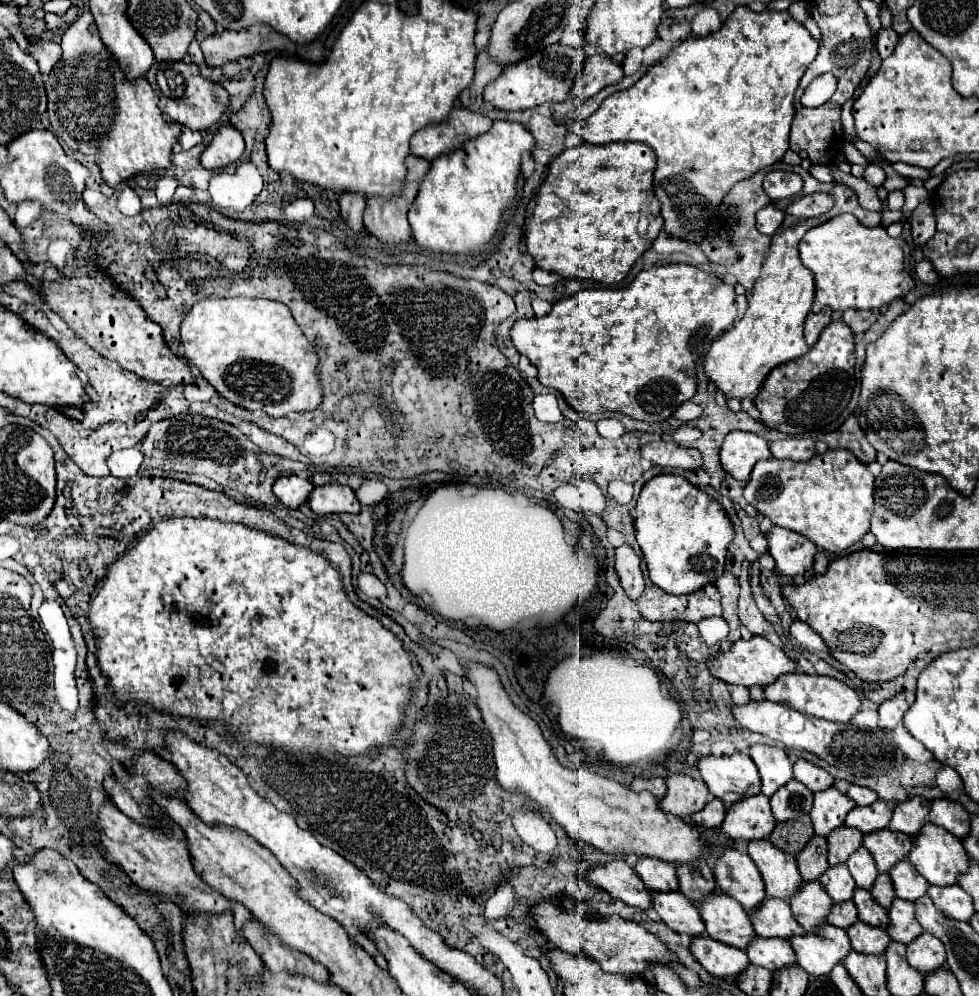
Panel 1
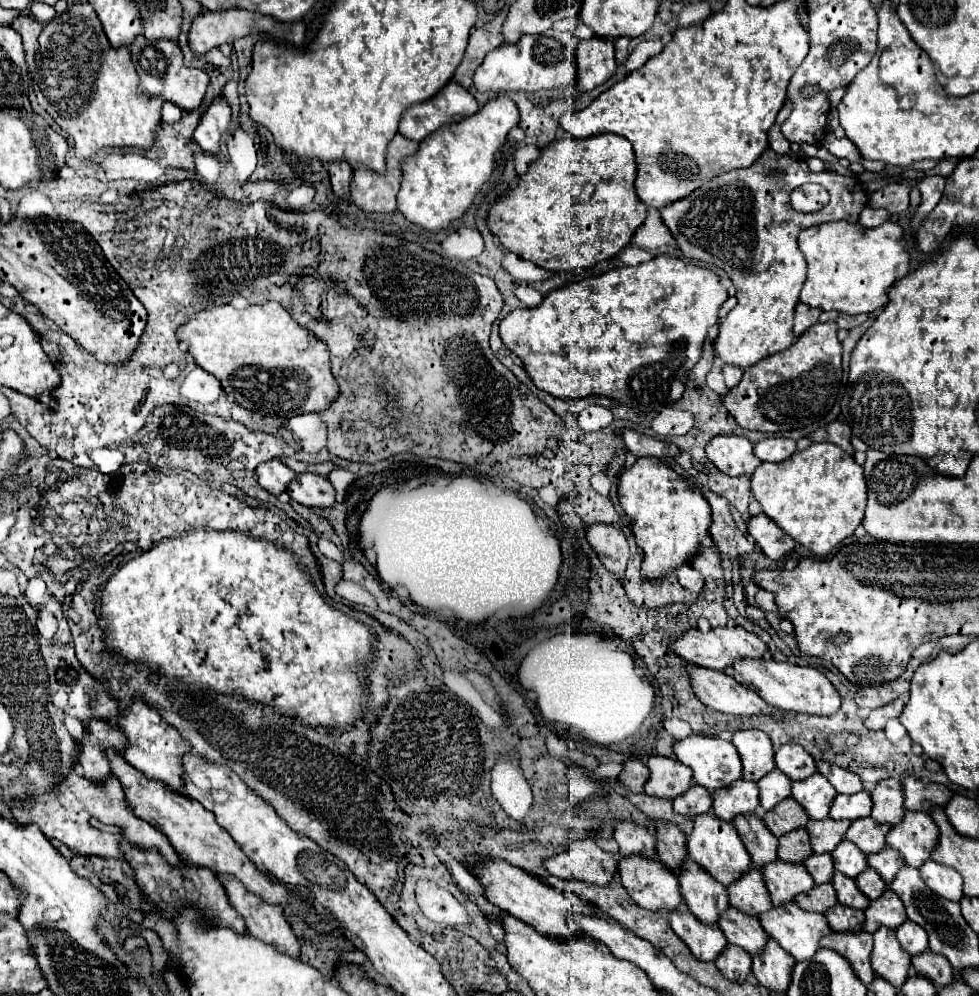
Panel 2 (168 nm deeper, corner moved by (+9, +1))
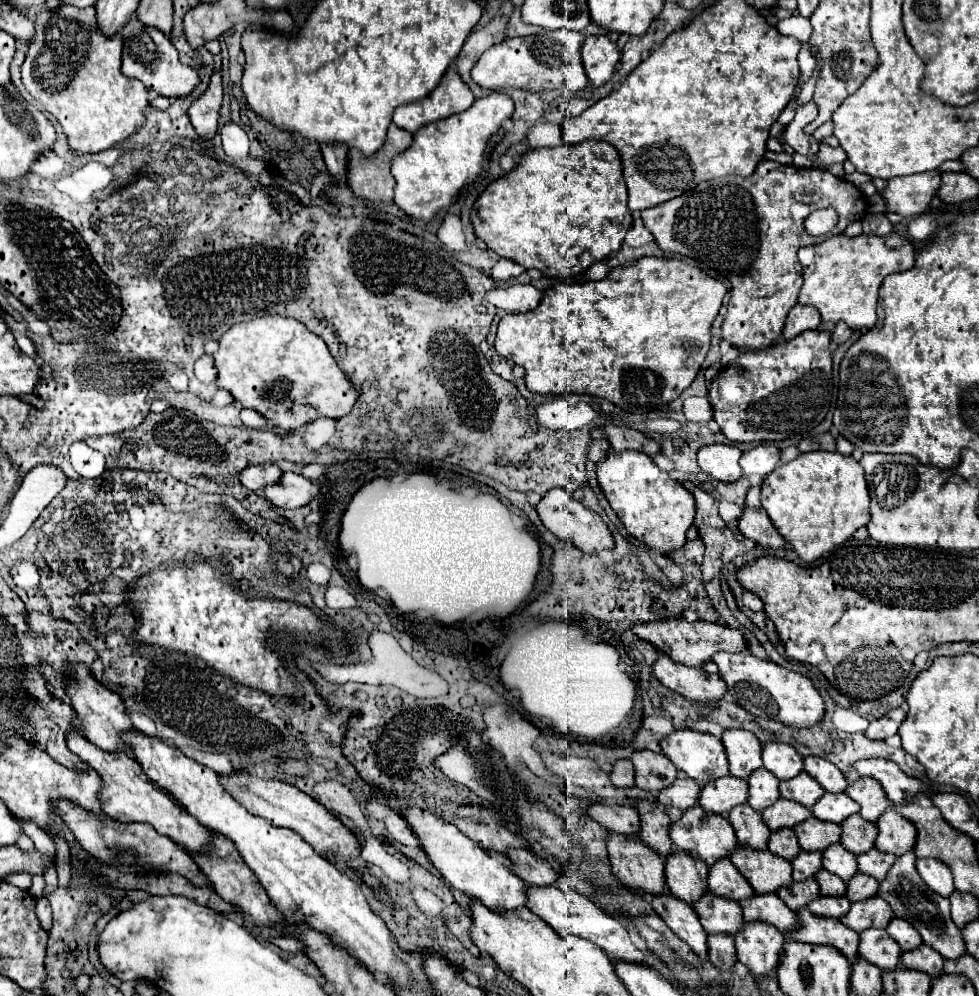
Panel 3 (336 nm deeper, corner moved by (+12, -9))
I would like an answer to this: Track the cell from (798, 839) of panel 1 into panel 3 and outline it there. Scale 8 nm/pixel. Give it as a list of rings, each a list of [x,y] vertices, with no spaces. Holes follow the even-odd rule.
[[[780,798],[776,804],[772,804],[772,808],[766,808],[762,812],[762,820],[772,832],[780,828],[794,828],[796,824],[808,820],[810,816],[812,816],[812,810],[784,798]]]

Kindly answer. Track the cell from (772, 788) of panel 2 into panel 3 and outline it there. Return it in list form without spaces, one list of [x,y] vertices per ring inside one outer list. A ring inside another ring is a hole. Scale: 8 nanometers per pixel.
[[[760,768],[756,770],[750,778],[748,778],[748,804],[752,808],[756,808],[756,812],[762,812],[766,810],[768,806],[772,806],[778,798],[780,798],[780,792],[778,792],[778,780],[776,776],[772,776],[772,772],[768,772],[766,768]]]

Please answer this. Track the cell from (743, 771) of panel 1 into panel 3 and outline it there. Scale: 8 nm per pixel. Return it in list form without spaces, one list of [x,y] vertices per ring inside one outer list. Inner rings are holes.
[[[688,728],[674,730],[670,736],[662,738],[660,748],[662,748],[662,754],[668,756],[672,760],[672,764],[680,772],[684,772],[688,778],[696,780],[700,786],[704,786],[708,782],[714,782],[714,780],[724,778],[724,776],[730,774],[724,744],[718,738],[710,736],[710,734],[700,734],[700,732],[694,732],[694,730],[688,730]]]

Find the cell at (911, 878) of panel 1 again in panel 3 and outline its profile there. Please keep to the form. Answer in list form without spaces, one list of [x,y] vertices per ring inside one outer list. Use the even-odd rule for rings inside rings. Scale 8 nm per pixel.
[[[872,848],[870,852],[858,856],[858,870],[882,882],[894,862],[896,858],[892,854],[882,854],[882,852],[876,852],[876,848]]]

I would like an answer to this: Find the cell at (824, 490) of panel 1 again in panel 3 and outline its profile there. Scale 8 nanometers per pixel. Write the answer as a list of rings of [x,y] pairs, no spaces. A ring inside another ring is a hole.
[[[808,452],[800,454],[796,460],[782,464],[776,472],[770,472],[762,482],[762,508],[768,512],[776,530],[786,538],[786,542],[794,544],[796,554],[802,562],[812,564],[824,554],[828,554],[834,546],[844,544],[858,528],[868,524],[868,486],[864,480],[864,470],[852,456],[842,456],[840,452]]]

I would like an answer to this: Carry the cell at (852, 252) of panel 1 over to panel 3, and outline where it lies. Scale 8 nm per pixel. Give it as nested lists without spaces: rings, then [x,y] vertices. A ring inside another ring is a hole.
[[[830,236],[822,244],[804,246],[798,250],[798,260],[802,264],[804,284],[798,296],[798,304],[814,306],[822,320],[840,322],[844,320],[852,330],[872,328],[876,324],[876,300],[878,288],[884,278],[894,272],[904,272],[914,266],[914,248],[912,244],[898,236]],[[894,238],[894,244],[892,244]]]

